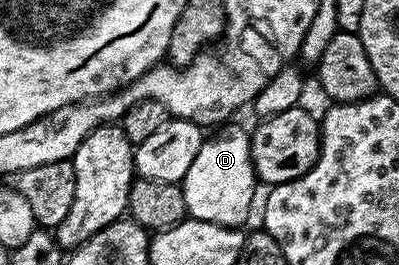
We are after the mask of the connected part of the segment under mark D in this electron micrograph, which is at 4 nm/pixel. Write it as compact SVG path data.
M224 124L216 130L218 132L215 135L202 140L195 160L191 161L182 179L180 188L185 210L192 219L224 227L240 228L245 225L243 223L251 211L259 181L250 159L250 132L235 124Z

